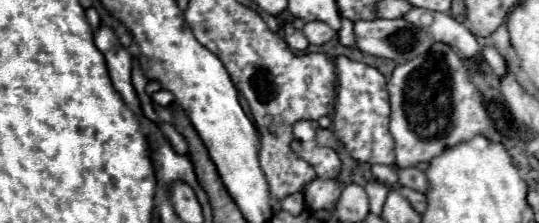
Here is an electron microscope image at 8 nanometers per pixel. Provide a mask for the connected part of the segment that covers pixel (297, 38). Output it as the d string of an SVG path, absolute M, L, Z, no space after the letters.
M284 23L284 39L296 51L304 51L308 47L308 39L304 37L304 33L300 29L292 27L292 23Z

